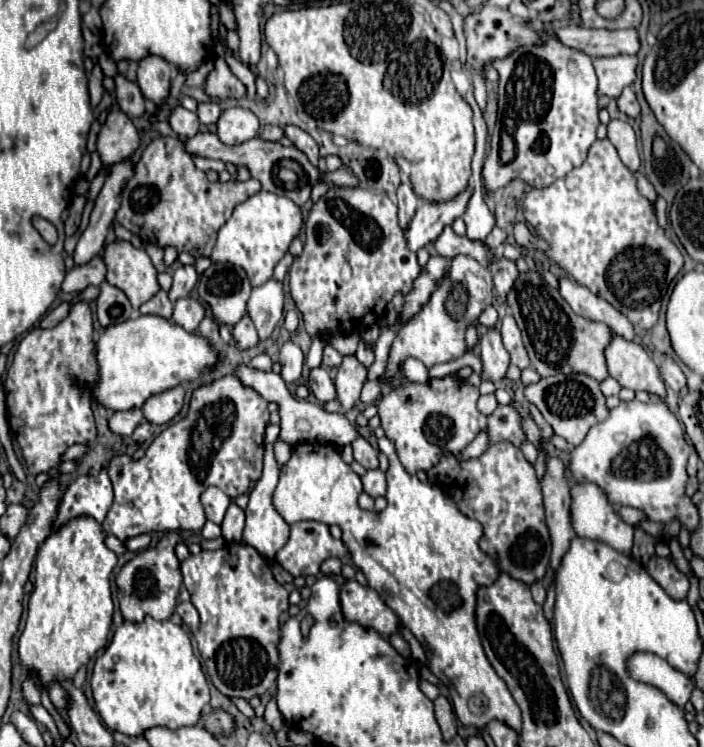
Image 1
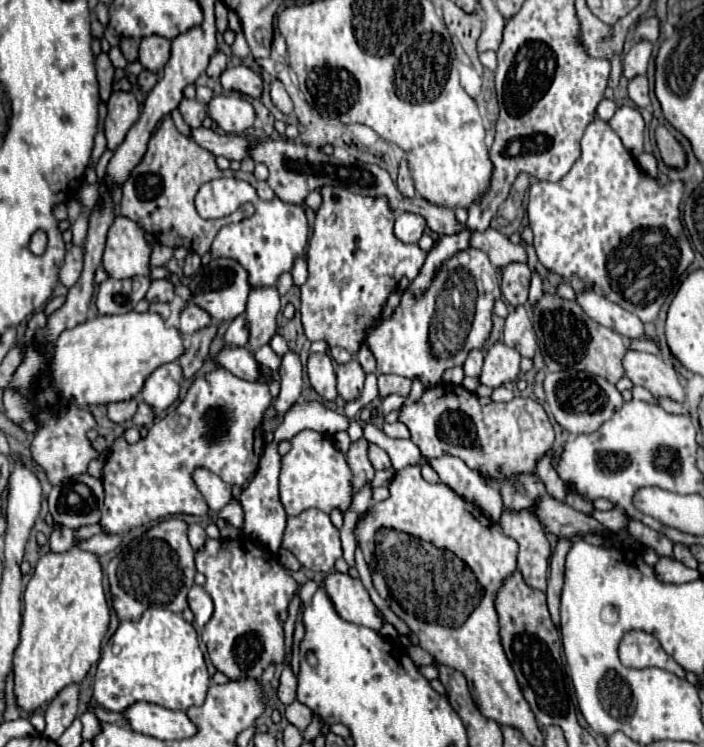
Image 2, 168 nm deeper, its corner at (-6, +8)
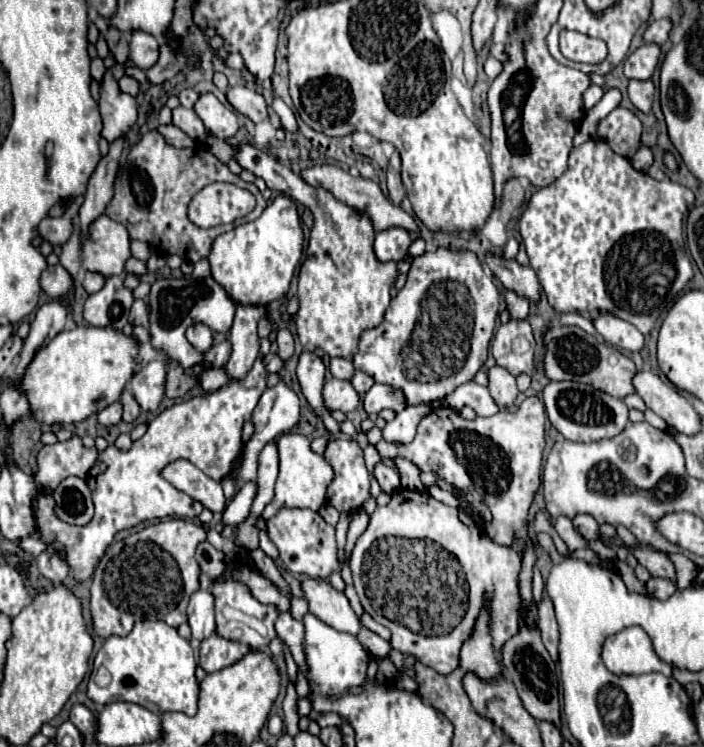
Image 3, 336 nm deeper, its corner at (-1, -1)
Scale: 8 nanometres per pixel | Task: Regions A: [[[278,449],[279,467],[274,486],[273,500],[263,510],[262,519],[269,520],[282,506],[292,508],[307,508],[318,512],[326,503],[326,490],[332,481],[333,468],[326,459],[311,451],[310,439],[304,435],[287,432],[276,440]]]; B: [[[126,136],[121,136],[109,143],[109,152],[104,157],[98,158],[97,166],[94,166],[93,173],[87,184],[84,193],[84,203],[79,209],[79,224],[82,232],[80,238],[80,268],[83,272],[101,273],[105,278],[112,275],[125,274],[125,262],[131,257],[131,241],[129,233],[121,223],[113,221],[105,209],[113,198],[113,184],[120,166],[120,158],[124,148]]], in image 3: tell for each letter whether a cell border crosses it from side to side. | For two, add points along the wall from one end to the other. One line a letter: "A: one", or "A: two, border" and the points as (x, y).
A: one
B: two, border (104, 214), (97, 216), (88, 225), (83, 234)

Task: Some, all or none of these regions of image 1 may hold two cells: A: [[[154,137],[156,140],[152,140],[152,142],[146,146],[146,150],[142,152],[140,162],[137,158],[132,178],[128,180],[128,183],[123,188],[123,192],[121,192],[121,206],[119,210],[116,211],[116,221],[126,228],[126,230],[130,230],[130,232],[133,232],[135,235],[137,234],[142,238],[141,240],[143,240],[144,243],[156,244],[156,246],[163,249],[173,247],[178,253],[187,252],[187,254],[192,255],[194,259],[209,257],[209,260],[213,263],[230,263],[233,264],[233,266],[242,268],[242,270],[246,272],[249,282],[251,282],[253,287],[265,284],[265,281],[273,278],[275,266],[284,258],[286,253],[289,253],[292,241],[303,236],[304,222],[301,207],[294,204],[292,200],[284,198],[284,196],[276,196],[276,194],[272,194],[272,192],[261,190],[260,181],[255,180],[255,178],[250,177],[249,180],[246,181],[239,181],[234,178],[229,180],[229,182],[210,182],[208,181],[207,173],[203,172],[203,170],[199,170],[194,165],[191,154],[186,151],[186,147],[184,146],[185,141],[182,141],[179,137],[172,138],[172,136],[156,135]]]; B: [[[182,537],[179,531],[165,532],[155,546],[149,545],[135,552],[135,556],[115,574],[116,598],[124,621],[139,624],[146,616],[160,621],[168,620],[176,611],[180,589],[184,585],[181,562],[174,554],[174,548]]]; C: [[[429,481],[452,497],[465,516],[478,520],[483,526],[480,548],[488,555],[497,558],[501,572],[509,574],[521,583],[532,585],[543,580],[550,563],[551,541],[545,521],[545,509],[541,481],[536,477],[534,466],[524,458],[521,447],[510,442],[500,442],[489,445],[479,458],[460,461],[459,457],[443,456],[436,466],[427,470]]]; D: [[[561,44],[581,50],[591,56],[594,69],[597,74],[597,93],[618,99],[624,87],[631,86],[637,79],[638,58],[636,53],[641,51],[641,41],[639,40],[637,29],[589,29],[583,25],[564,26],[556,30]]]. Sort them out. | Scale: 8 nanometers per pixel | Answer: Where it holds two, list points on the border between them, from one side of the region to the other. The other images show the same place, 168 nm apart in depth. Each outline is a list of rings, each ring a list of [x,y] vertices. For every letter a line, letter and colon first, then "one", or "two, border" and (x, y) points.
A: two, border (260, 188), (255, 194), (239, 203), (233, 209), (231, 215), (219, 228), (209, 257)
B: one
C: one
D: two, border (635, 55), (619, 54), (600, 56), (593, 59)

